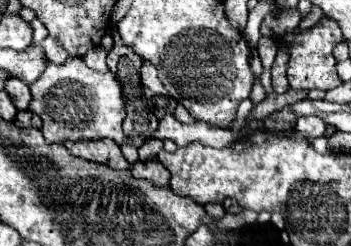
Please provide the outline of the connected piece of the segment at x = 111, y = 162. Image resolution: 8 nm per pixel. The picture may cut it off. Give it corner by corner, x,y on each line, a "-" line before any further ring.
87,140
87,142
65,142
67,150
73,156
79,156
83,160
89,162
97,162
97,164
105,164
109,168
115,170
127,170
129,162
123,156
119,144
115,144
113,140

